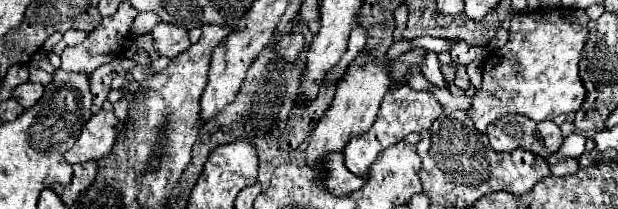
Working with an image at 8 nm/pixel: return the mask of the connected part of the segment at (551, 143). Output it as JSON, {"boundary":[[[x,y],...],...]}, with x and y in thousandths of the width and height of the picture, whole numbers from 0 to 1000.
{"boundary":[[[820,545],[791,593],[788,660],[801,727],[830,727],[833,708],[846,708],[875,756],[888,756],[911,679],[908,622],[898,584],[866,584],[843,545]]]}

